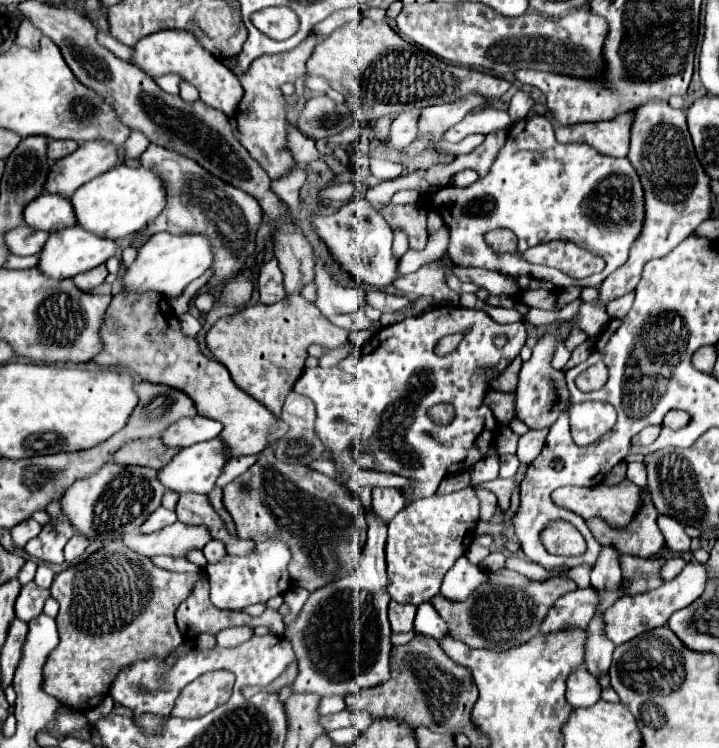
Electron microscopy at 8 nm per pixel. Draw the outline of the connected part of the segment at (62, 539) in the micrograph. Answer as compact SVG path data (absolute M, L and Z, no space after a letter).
M59 501L51 503L47 507L49 515L55 515L55 523L51 523L51 527L43 527L41 533L31 539L25 545L25 551L31 557L37 557L45 563L63 563L63 547L65 543L73 537L71 527L67 527L67 523L63 523L63 517L59 515Z

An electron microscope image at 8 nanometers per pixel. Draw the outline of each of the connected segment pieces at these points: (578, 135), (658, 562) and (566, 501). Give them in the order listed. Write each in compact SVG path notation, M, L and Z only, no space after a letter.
M617 115L601 123L581 123L571 127L555 127L559 143L585 143L603 155L627 157L631 115Z
M621 555L621 573L625 583L625 595L645 593L649 589L657 589L663 581L659 577L659 569L665 563L665 557L635 557L635 555Z
M625 479L617 487L605 487L597 485L591 489L579 489L579 487L561 487L557 489L551 499L567 507L583 517L605 517L615 527L625 527L633 513L639 509L641 503L641 487Z

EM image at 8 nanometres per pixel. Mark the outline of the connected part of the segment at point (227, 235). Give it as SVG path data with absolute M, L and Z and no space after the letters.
M151 143L147 151L141 155L139 163L163 181L167 205L155 219L149 221L145 231L139 231L131 239L131 247L141 247L145 237L151 237L161 231L169 231L175 235L185 235L185 233L205 235L211 241L211 249L213 249L213 265L211 265L213 275L207 285L217 287L223 281L237 275L241 267L249 261L249 257L255 253L255 239L263 217L259 203L245 191L217 179L193 159L187 159L159 145Z

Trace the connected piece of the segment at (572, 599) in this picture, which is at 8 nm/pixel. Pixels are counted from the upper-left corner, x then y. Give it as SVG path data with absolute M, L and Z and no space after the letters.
M591 587L567 593L549 611L547 619L543 621L541 633L555 633L563 629L583 629L591 621L591 615L595 613L597 605L599 605L599 597Z

